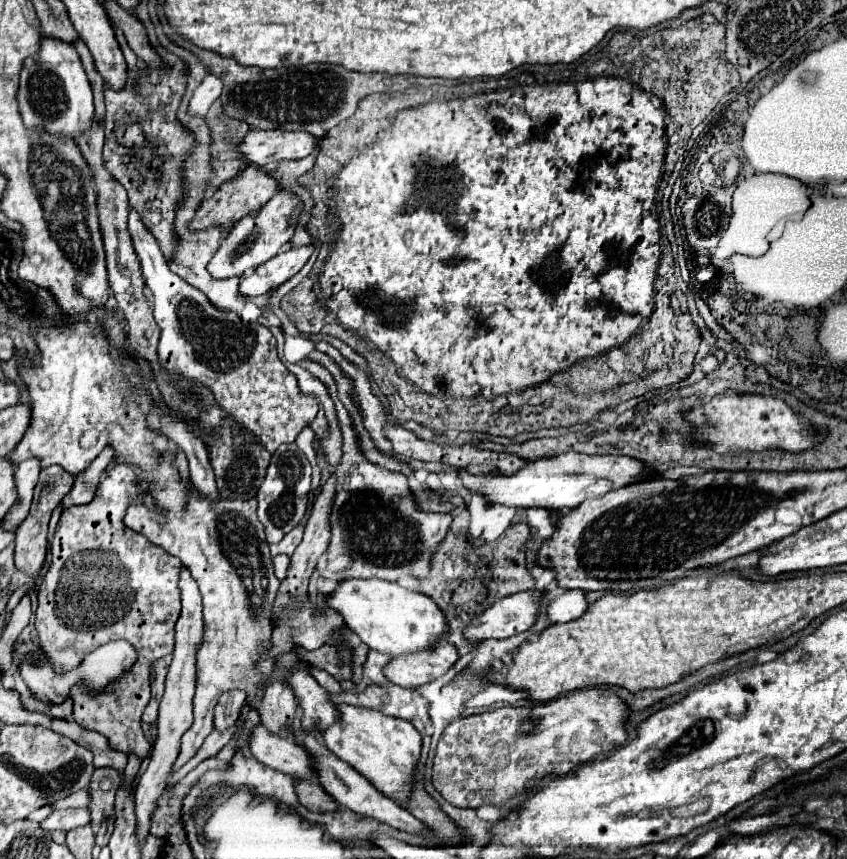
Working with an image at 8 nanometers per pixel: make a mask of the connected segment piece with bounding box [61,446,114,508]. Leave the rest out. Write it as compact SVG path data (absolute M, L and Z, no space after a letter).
M107 446L100 454L91 462L91 466L87 470L83 470L81 474L77 474L77 480L71 488L71 492L63 498L63 508L71 506L71 504L87 504L91 502L97 484L103 478L103 472L107 468L107 464L113 460L114 451L112 447Z

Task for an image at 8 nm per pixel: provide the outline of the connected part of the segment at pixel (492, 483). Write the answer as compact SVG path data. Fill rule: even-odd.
M565 452L553 458L541 458L523 466L513 478L491 474L479 488L483 498L491 504L505 504L517 508L547 508L567 510L577 508L587 498L587 488L599 480L611 480L615 488L651 480L651 466L631 456L589 456L579 452Z

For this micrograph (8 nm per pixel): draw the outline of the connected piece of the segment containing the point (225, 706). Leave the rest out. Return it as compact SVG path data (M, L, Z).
M233 690L233 692L227 692L225 696L221 696L219 706L217 706L217 716L214 719L214 728L217 730L231 728L239 718L239 710L241 710L245 698L247 698L247 694L243 690Z

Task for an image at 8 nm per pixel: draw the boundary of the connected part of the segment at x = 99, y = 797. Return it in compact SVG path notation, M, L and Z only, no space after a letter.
M93 788L91 790L91 802L89 802L89 810L91 810L91 822L99 824L103 818L113 814L113 798L115 792L103 792L101 788Z

